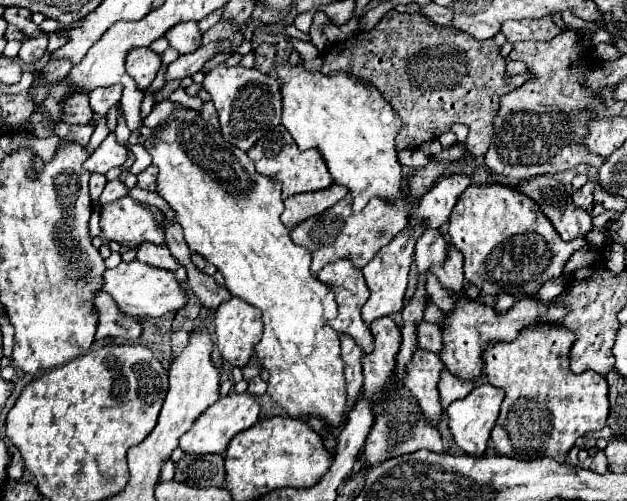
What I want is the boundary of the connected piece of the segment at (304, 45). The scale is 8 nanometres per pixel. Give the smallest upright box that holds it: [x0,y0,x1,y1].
[290,38,318,61]

